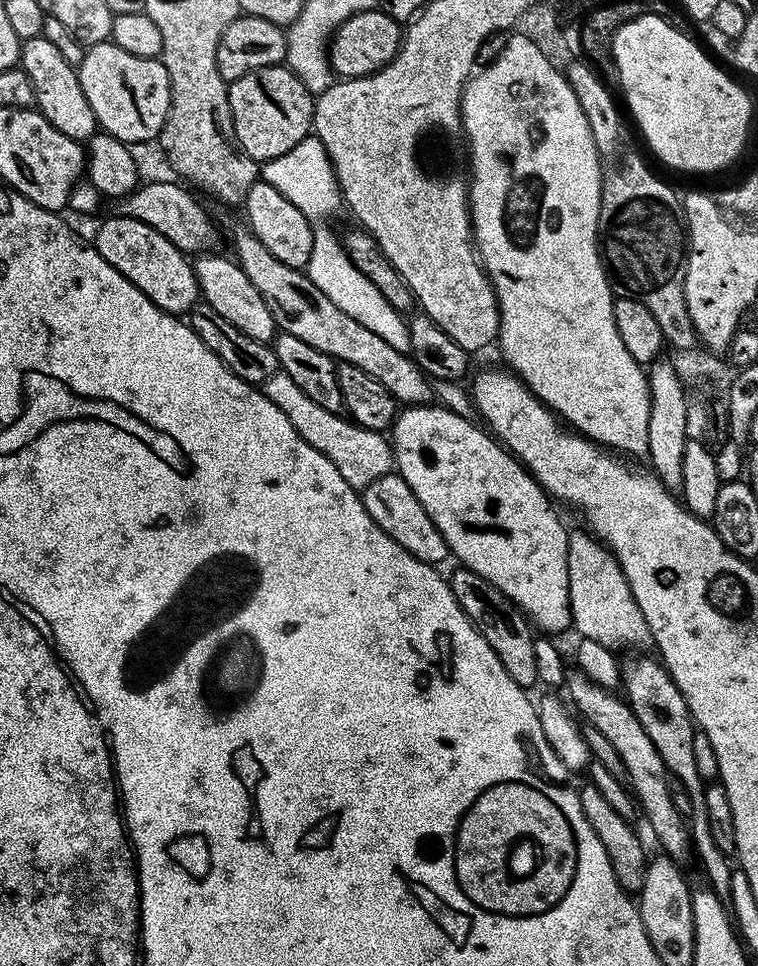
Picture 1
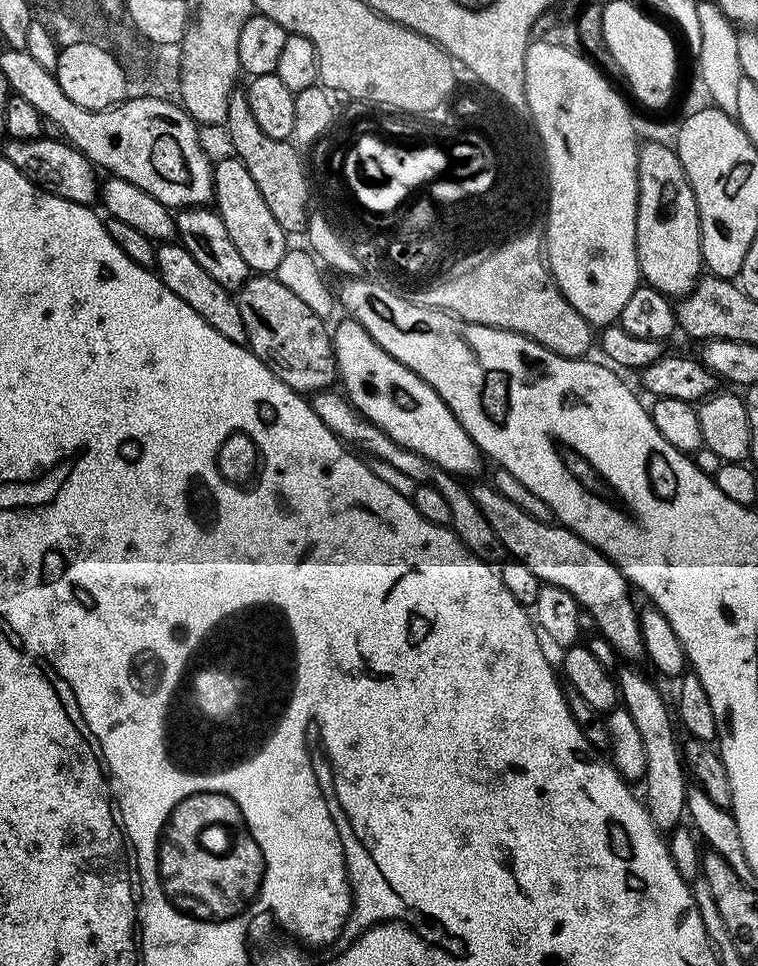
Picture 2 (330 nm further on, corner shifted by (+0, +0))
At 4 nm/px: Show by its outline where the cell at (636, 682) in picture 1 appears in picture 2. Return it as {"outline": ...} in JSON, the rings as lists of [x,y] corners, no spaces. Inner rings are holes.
{"outline":[[[491,483],[471,485],[470,491],[474,502],[478,504],[478,510],[482,510],[482,514],[486,514],[486,522],[490,522],[490,530],[494,530],[501,549],[511,559],[524,564],[526,570],[530,570],[530,574],[534,574],[540,580],[541,585],[562,586],[562,590],[566,590],[566,594],[573,596],[580,603],[581,609],[592,615],[597,633],[608,640],[621,661],[640,662],[636,660],[643,661],[645,659],[638,604],[632,601],[633,589],[630,587],[628,579],[618,570],[618,566],[614,566],[612,561],[607,560],[593,544],[586,542],[581,536],[571,532],[569,528],[556,522],[547,524],[538,522],[538,518],[530,518],[530,514],[526,514],[526,510],[522,510],[522,506],[514,506],[514,502],[510,502],[510,498],[500,495],[500,491]]]}

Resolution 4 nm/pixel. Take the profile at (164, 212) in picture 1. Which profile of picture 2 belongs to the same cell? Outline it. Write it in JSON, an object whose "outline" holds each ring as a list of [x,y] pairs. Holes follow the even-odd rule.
{"outline":[[[5,139],[2,154],[22,175],[41,192],[54,194],[75,204],[91,205],[99,195],[100,182],[92,163],[64,140],[14,140]]]}

